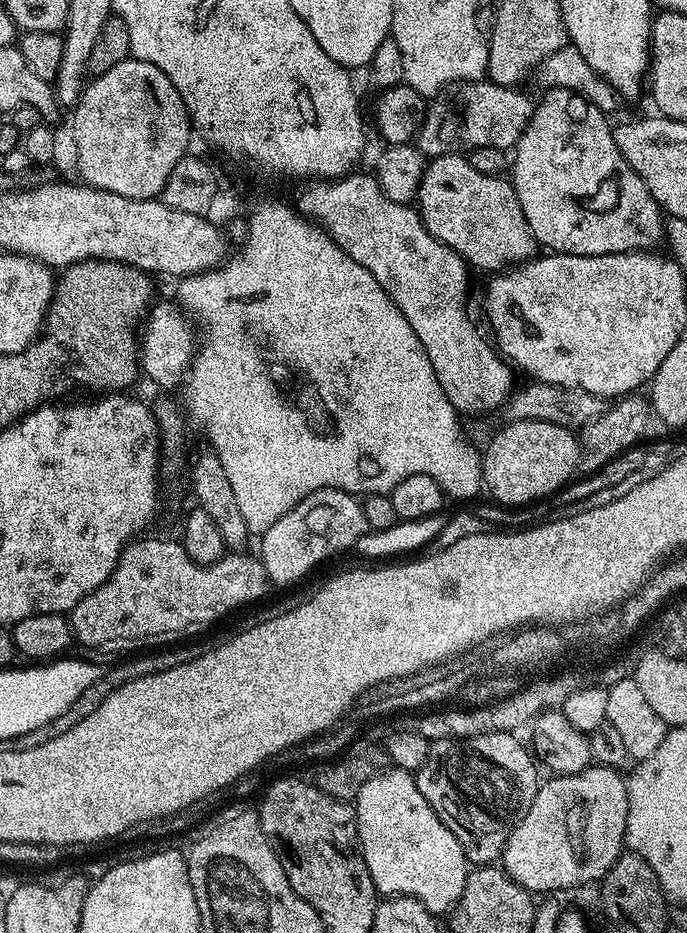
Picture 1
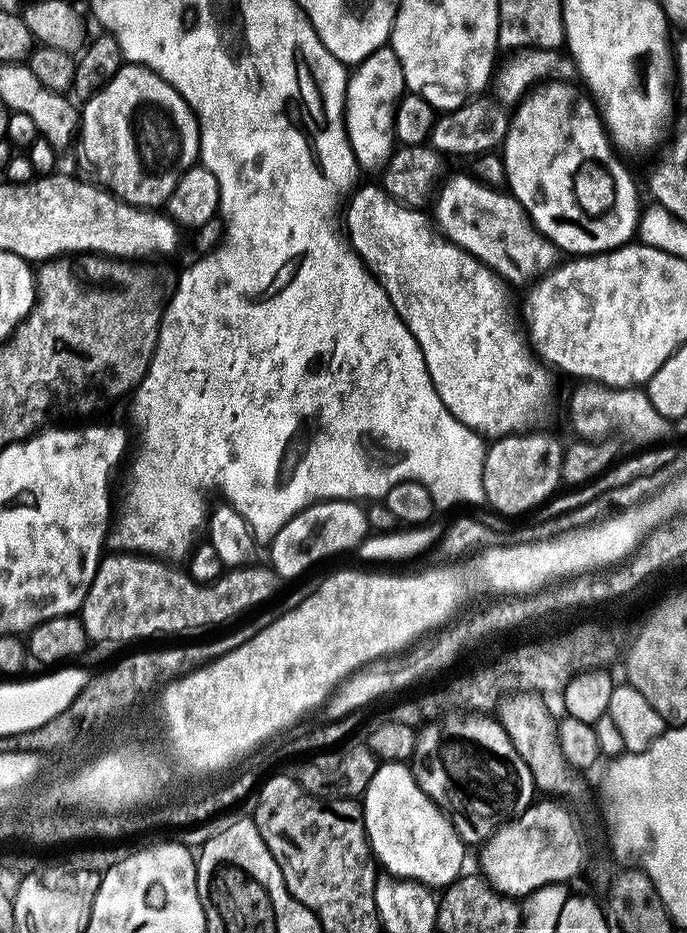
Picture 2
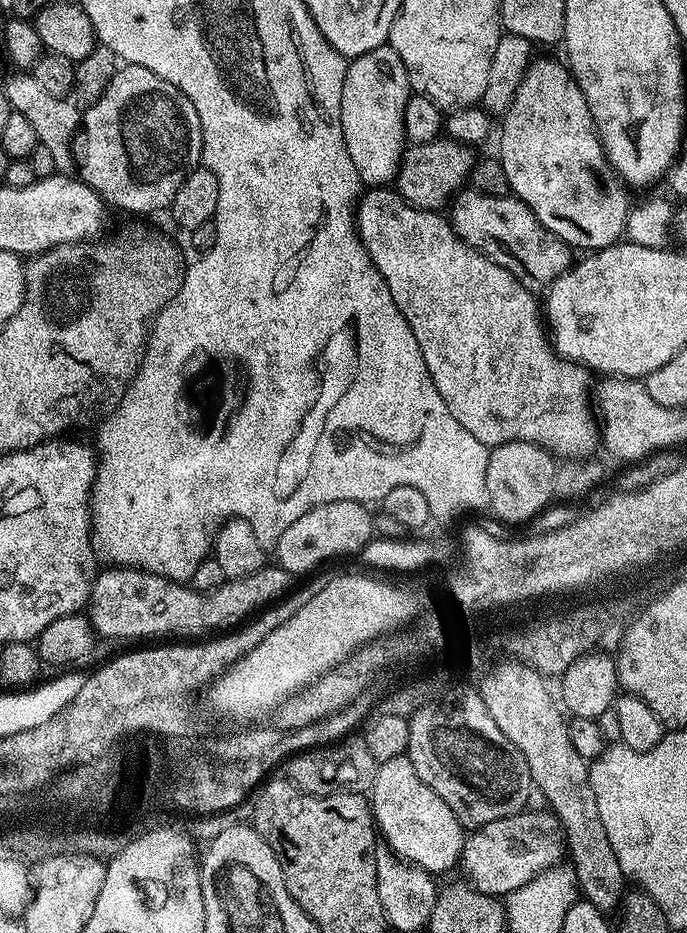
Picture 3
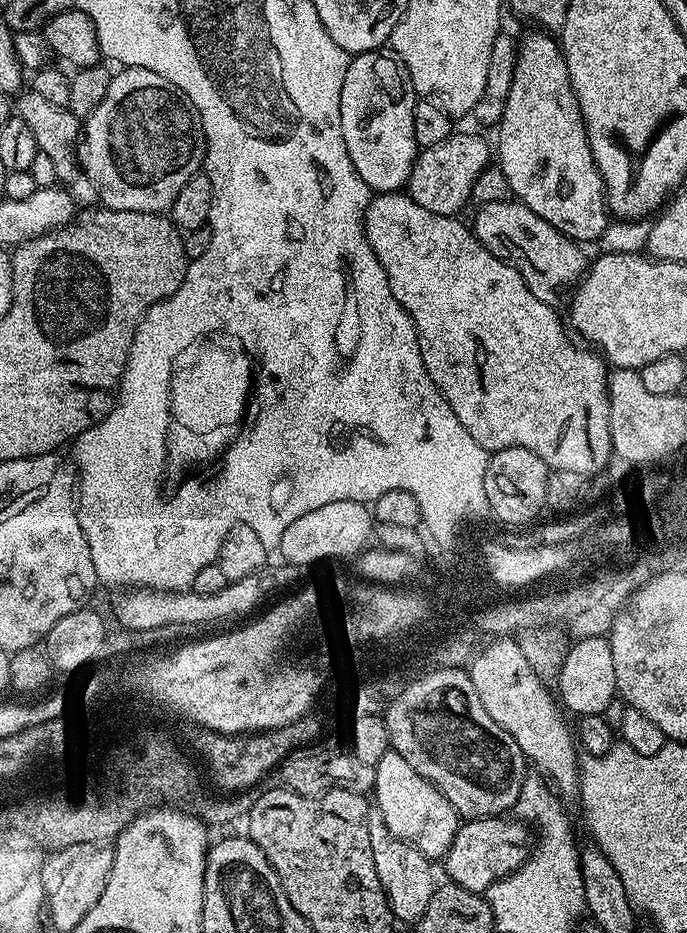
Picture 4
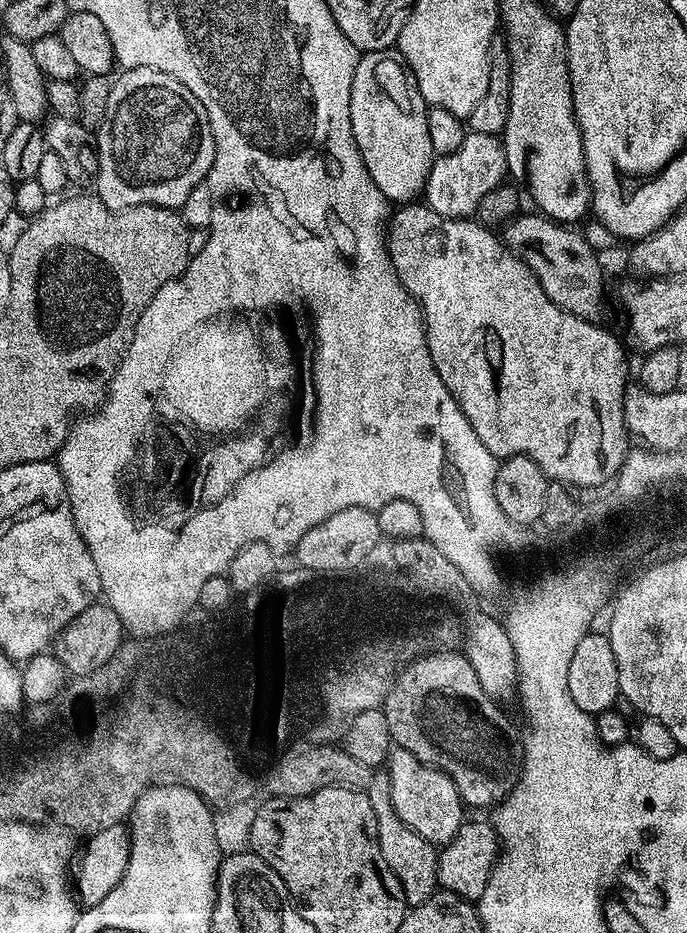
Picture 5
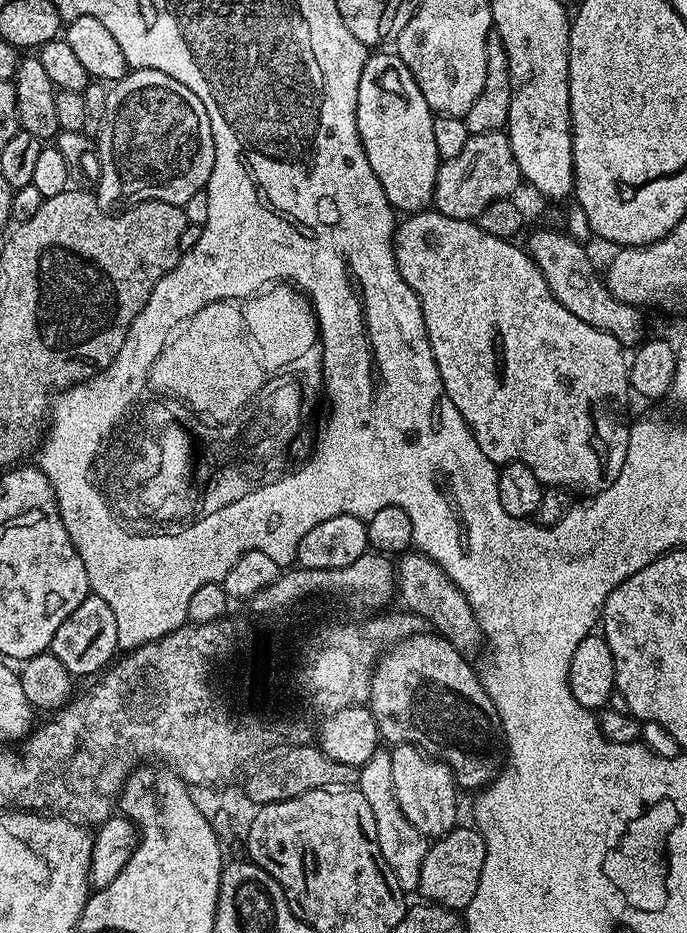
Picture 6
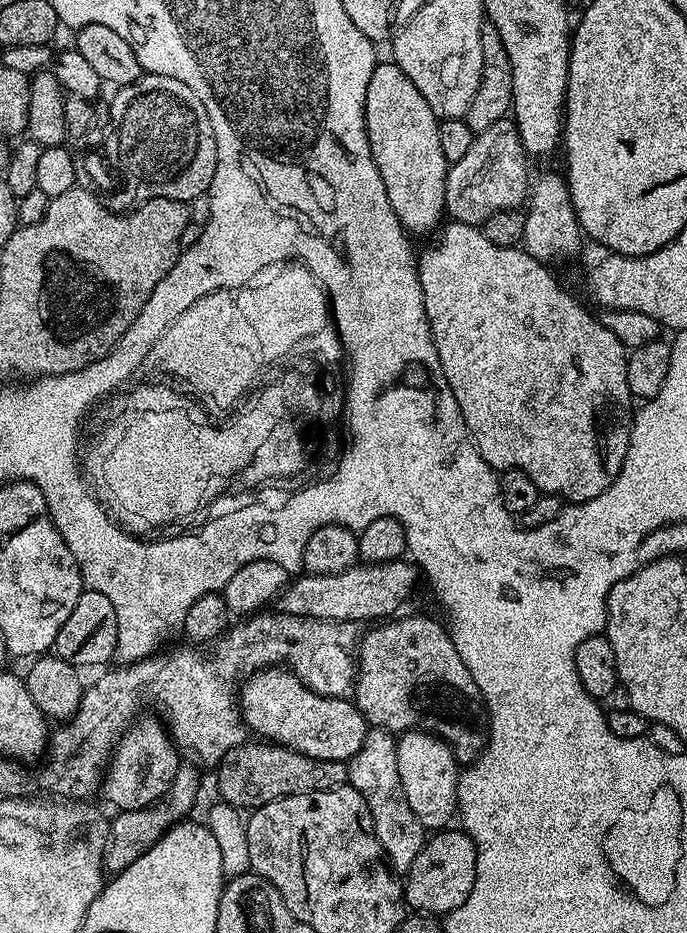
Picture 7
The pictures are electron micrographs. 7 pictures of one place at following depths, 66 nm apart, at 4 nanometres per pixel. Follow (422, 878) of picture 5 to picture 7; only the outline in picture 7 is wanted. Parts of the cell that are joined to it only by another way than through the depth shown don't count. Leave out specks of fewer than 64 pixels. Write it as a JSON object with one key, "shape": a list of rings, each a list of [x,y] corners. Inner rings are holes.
{"shape":[[[369,729],[364,739],[362,750],[354,754],[348,765],[348,784],[362,794],[366,806],[372,815],[372,830],[376,833],[376,842],[382,846],[393,873],[406,874],[418,858],[426,839],[426,830],[422,822],[410,810],[410,802],[406,802],[406,794],[402,790],[402,782],[398,778],[397,739],[384,729]]]}

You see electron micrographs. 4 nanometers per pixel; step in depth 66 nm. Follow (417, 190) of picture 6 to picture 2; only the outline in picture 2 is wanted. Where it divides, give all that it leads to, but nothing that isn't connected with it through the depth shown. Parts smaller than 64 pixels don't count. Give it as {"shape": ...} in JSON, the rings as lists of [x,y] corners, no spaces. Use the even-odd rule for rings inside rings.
{"shape":[[[390,46],[374,50],[361,64],[351,69],[346,86],[344,121],[348,130],[348,140],[354,150],[354,158],[361,169],[383,169],[392,158],[397,147],[396,133],[392,131],[396,116],[396,103],[405,95],[402,62]]]}

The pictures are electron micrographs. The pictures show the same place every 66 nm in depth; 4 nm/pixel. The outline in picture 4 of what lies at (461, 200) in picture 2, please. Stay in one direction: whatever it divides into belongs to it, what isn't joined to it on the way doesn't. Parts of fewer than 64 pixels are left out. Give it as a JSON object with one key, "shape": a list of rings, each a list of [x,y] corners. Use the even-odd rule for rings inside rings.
{"shape":[[[509,198],[502,202],[490,202],[479,205],[475,209],[476,217],[470,220],[472,233],[498,258],[507,260],[522,274],[526,286],[530,286],[530,294],[540,300],[551,301],[552,295],[559,288],[571,289],[584,275],[590,260],[584,257],[584,252],[577,241],[562,234],[550,222],[538,218],[534,210],[525,204]]]}

